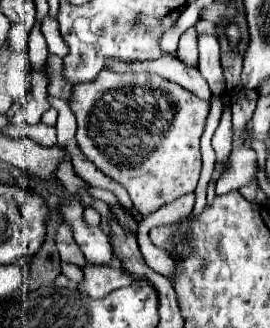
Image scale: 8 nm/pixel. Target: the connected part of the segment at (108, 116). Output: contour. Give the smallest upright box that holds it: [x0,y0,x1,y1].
[70,69,210,215]

